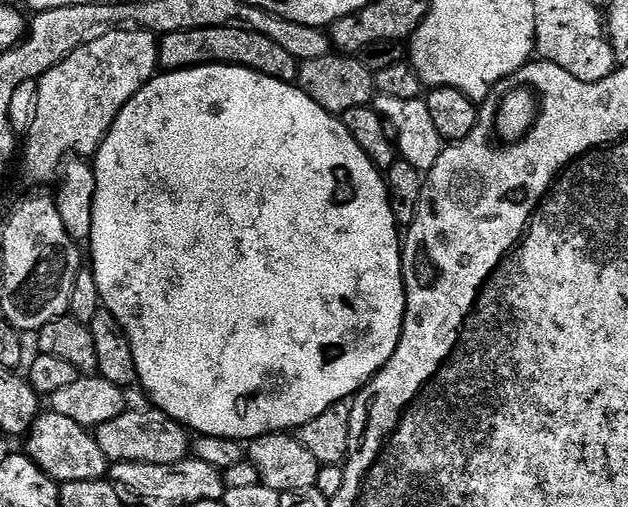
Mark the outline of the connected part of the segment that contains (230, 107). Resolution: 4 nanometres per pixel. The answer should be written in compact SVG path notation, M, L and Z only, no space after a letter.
M212 63L206 67L188 67L182 71L167 71L158 73L145 84L145 88L115 117L115 121L109 127L109 132L105 134L105 140L101 143L101 148L97 154L92 156L91 166L95 179L95 195L93 197L93 216L91 217L91 233L87 240L87 255L93 258L91 270L95 277L95 285L99 285L99 297L104 310L119 321L127 341L131 341L131 354L135 357L135 369L137 370L137 383L139 387L149 394L149 399L154 408L167 417L179 421L190 432L197 435L210 435L211 437L227 437L238 441L252 441L261 435L271 435L274 433L289 433L298 427L307 425L311 417L319 417L319 413L324 413L326 409L331 409L331 405L352 400L353 396L365 387L380 371L387 361L395 353L399 345L399 337L403 333L403 321L405 320L405 310L407 309L407 293L405 292L405 282L401 272L401 249L403 246L403 231L395 221L395 213L391 209L389 200L389 190L385 184L385 176L363 153L363 148L355 137L347 129L344 118L331 114L323 105L315 105L307 93L303 93L301 88L283 81L275 81L275 77L267 77L263 73L255 73L246 67L232 67L226 63Z

